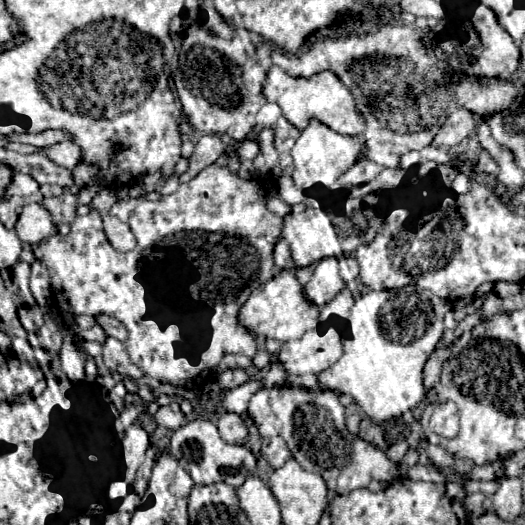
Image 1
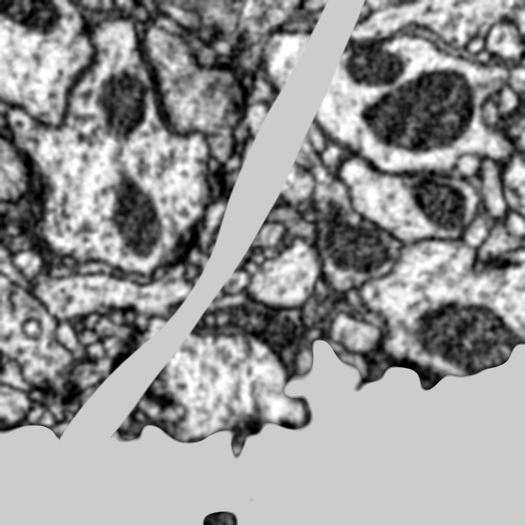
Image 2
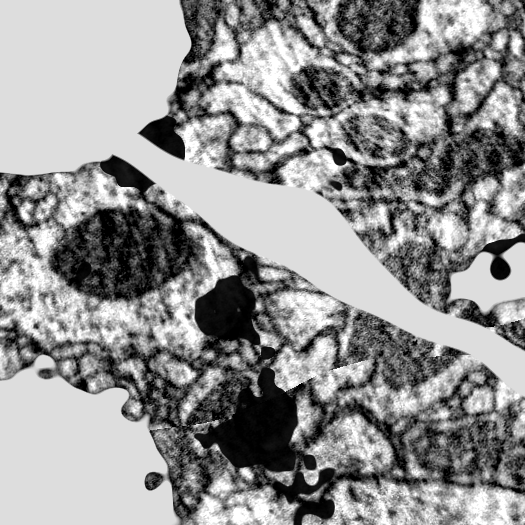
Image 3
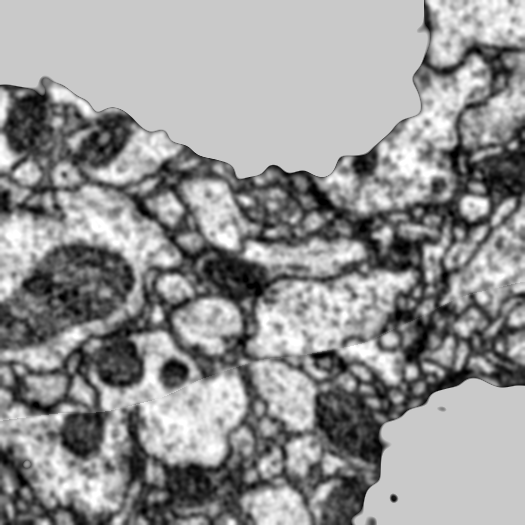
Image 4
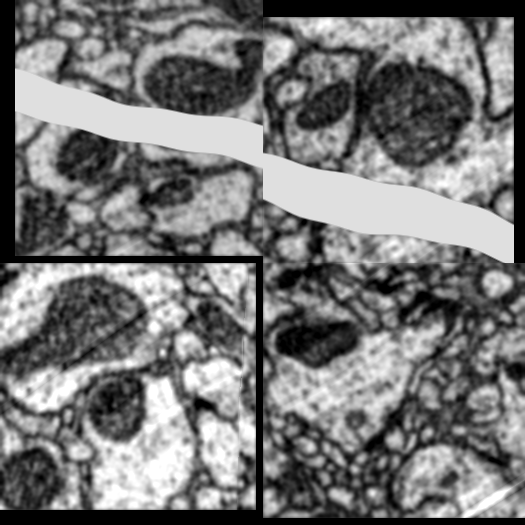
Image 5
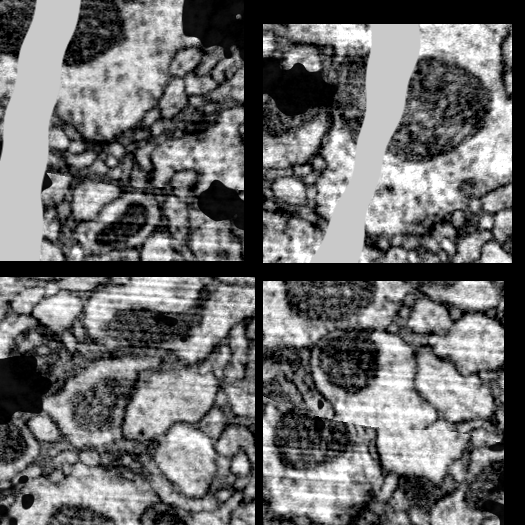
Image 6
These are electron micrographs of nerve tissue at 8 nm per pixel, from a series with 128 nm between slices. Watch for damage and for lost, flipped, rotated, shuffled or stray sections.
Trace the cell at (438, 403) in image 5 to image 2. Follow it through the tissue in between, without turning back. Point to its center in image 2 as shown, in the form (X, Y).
(65, 335)

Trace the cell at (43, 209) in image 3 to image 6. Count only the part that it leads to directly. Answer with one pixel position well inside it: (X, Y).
(187, 60)

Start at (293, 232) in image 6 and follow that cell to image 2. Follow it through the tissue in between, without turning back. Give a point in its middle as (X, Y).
(212, 380)

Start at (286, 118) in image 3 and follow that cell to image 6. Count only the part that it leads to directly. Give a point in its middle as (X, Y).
(460, 399)

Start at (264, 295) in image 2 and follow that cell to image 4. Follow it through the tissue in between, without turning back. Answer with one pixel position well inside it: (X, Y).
(224, 224)

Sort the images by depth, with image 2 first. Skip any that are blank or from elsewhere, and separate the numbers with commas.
2, 4, 5, 6, 1, 3

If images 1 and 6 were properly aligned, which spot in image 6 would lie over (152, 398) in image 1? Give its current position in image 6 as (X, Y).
(129, 151)

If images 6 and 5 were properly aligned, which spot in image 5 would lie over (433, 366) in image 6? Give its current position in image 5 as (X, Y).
(198, 407)

